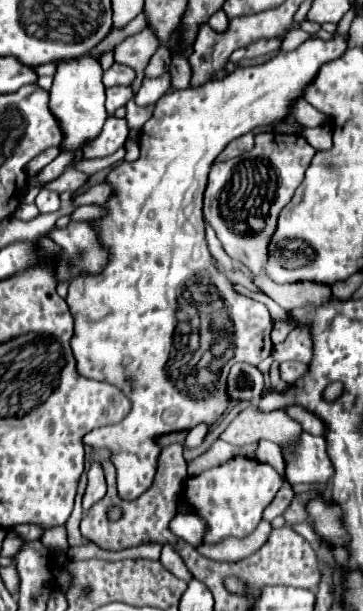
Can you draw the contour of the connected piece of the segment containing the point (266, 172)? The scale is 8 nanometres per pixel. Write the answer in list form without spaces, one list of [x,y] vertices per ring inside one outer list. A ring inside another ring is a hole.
[[[268,131],[254,137],[252,151],[228,161],[214,161],[210,167],[204,191],[204,219],[216,231],[224,251],[256,275],[264,271],[266,245],[274,233],[278,213],[302,183],[314,153],[316,149],[302,135]]]

